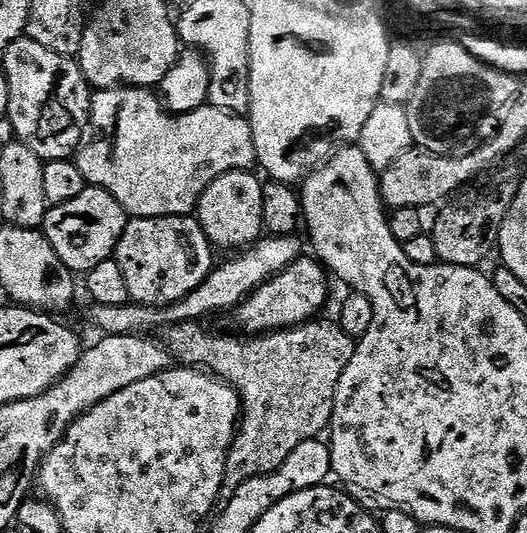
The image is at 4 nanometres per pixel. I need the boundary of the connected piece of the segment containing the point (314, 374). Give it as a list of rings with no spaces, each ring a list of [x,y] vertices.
[[[313,320],[302,326],[292,326],[289,330],[275,330],[272,334],[255,336],[215,334],[204,327],[203,321],[179,322],[177,326],[164,327],[164,347],[181,367],[211,372],[224,382],[229,382],[240,394],[242,413],[236,428],[236,439],[232,442],[226,460],[224,489],[220,492],[221,503],[228,502],[232,493],[242,488],[246,480],[254,480],[254,476],[266,476],[282,468],[282,464],[286,464],[286,456],[290,456],[298,444],[319,439],[323,435],[320,433],[324,429],[325,433],[332,426],[338,380],[342,380],[342,372],[346,372],[346,364],[350,364],[354,356],[356,342],[346,336],[346,332],[342,332],[339,321],[320,321]]]

